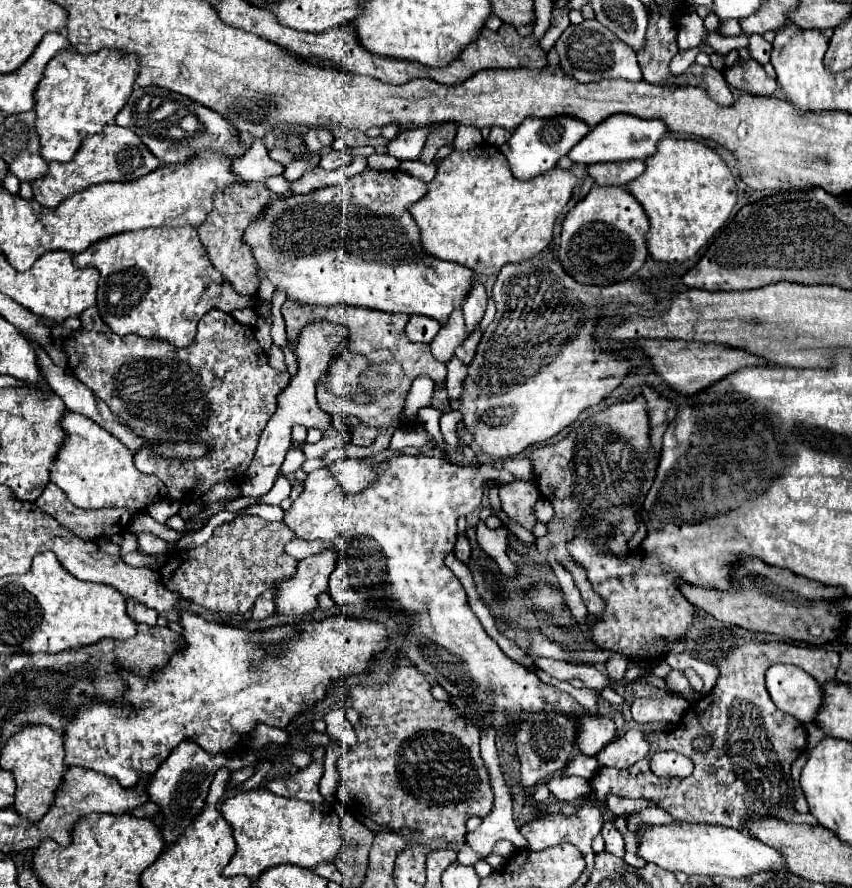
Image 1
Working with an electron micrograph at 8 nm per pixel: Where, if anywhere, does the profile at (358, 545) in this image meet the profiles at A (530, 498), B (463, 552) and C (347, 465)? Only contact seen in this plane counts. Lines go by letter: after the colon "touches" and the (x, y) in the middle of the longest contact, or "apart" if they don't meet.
A: touches (508, 482)
B: touches (454, 544)
C: touches (367, 482)

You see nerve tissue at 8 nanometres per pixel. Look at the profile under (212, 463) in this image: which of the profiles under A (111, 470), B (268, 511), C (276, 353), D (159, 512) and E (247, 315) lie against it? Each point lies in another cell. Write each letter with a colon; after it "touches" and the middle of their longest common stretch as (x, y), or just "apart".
A: touches (151, 474)
B: apart
C: touches (272, 366)
D: touches (176, 500)
E: touches (241, 322)

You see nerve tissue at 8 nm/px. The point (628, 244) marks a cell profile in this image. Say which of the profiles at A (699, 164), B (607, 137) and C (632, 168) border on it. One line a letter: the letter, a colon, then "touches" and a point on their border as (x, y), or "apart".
A: touches (646, 216)
B: apart
C: touches (610, 185)

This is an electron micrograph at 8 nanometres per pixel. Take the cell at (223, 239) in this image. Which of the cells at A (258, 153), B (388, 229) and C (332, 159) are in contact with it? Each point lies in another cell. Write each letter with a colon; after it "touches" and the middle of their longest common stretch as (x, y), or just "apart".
A: touches (250, 182)
B: touches (249, 246)
C: apart

